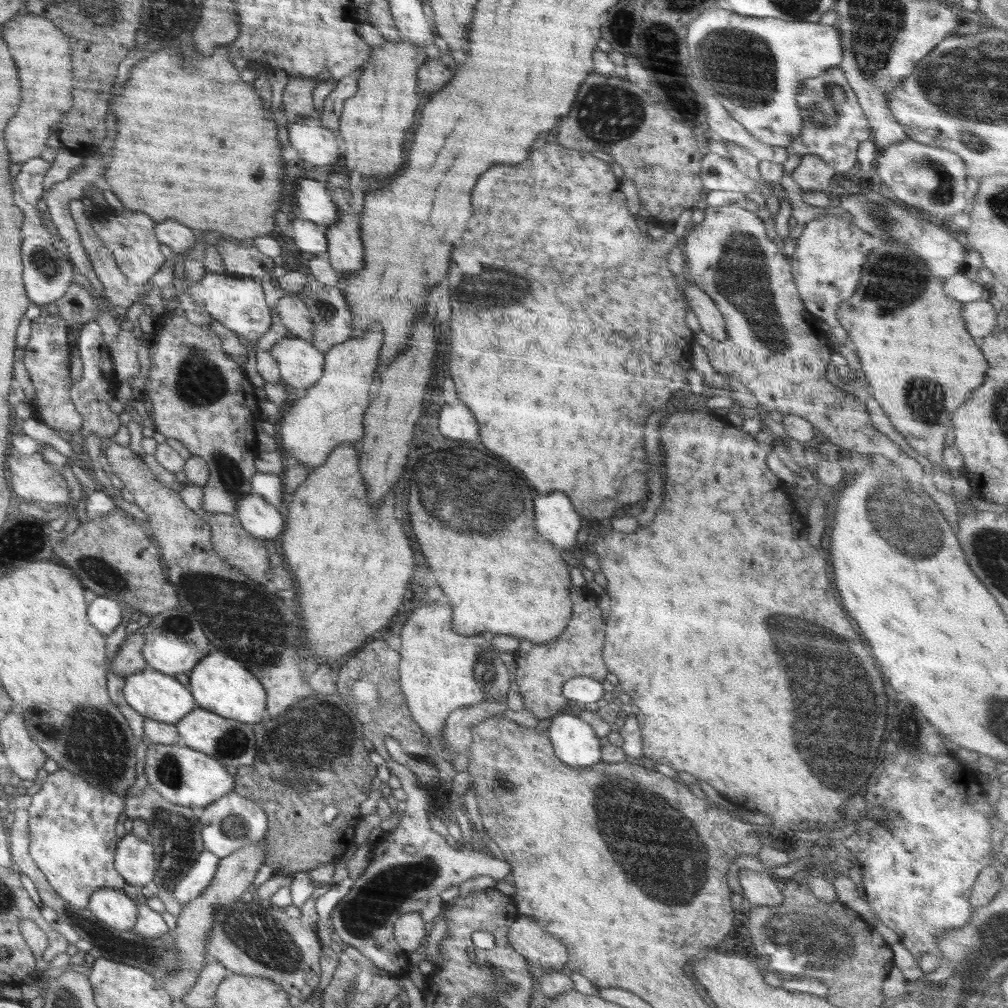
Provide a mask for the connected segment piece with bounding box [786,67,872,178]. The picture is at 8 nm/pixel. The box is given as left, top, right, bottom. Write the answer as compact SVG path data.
M830 67L820 76L802 81L796 100L802 115L802 131L786 148L788 152L817 154L837 175L852 178L858 168L858 146L860 142L872 140L872 132L843 70Z

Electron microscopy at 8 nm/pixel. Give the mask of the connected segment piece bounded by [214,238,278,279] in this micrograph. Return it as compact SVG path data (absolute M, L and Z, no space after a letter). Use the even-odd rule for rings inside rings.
M221 238L214 246L224 262L226 274L260 279L278 269L273 258L260 253L254 245L242 246L232 243L231 238Z

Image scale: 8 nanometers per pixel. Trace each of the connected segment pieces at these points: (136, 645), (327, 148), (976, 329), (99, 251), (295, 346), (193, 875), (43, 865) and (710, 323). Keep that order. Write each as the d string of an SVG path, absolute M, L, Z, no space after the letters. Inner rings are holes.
M139 631L133 635L128 635L119 646L115 659L111 660L109 670L127 677L148 668L147 662L141 653L144 643L144 635Z
M317 114L290 123L288 140L298 152L299 158L308 165L336 165L342 160L342 153L338 149L334 133L322 127Z
M976 300L970 304L964 304L964 320L968 326L968 332L974 338L992 335L998 331L996 311L990 301Z
M81 199L71 200L68 205L79 231L80 242L92 262L92 269L104 287L103 296L108 298L111 306L129 308L137 302L138 285L130 283L117 268L113 252L104 246L100 237L94 232L90 216L84 211Z
M288 335L269 351L279 362L281 380L287 386L307 389L323 375L325 355L310 341Z
M202 851L196 859L194 866L186 873L186 876L174 887L174 898L185 905L191 900L202 895L206 887L214 878L219 865L219 858L212 852Z
M60 768L41 781L40 790L32 796L29 812L29 855L45 874L50 886L71 905L78 908L90 906L90 898L101 888L120 888L124 877L115 868L115 852L118 846L116 822L125 808L120 795L93 787L83 776L76 776L68 769Z
M688 284L684 294L686 294L686 300L688 300L692 312L696 314L704 334L708 334L716 340L724 340L727 337L725 320L723 316L720 316L712 299L706 294L702 294L694 284Z

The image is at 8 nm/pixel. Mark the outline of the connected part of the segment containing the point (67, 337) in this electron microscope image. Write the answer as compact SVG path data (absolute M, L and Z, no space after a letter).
M54 312L45 314L32 320L30 339L24 348L23 363L36 392L36 419L54 431L80 432L85 427L84 417L72 400L72 385L76 384L72 380L72 349L77 346L77 343L72 344L72 332L73 328L68 326L67 320Z

